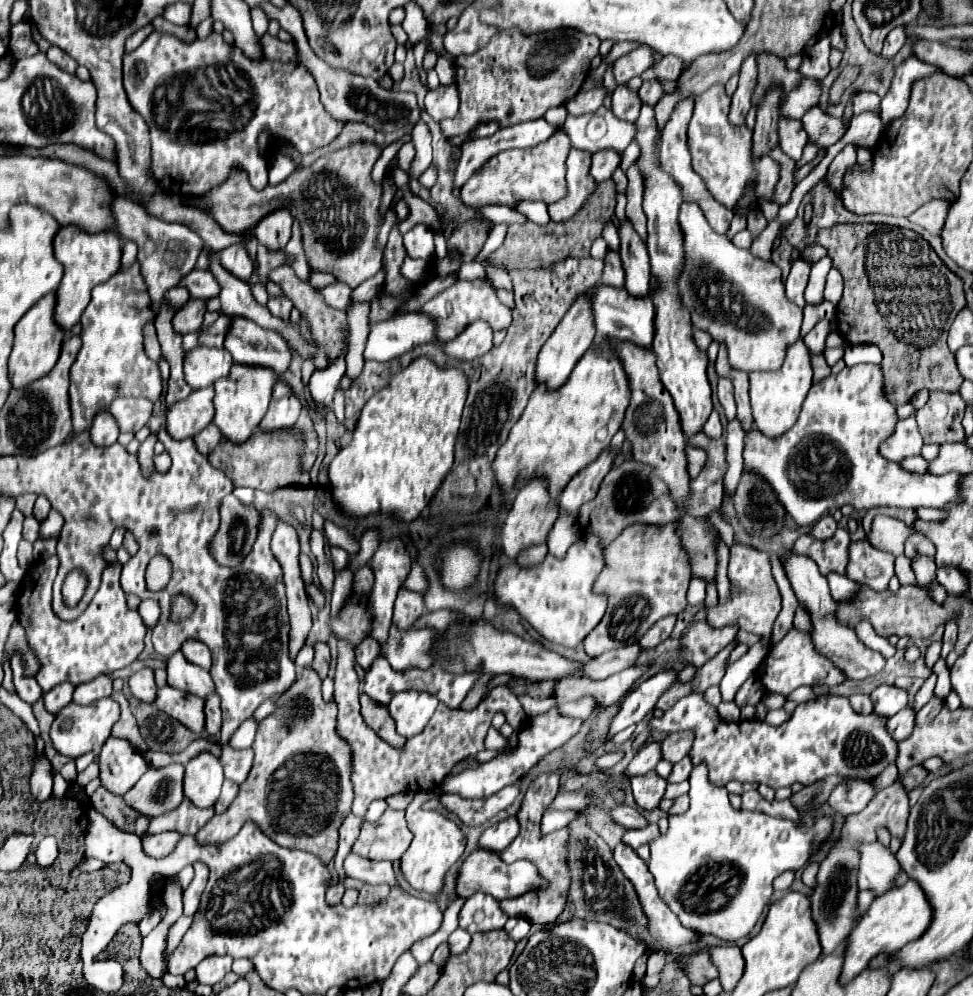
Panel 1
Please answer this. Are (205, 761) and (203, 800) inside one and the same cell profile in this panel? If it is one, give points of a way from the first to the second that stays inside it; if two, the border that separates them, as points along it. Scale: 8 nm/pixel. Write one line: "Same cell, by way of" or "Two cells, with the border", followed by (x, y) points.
Same cell, by way of (212, 775)

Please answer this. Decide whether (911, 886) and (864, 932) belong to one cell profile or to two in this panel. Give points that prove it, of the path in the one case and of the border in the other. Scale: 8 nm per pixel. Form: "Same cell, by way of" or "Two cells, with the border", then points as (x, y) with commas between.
Same cell, by way of (904, 913), (867, 932)

